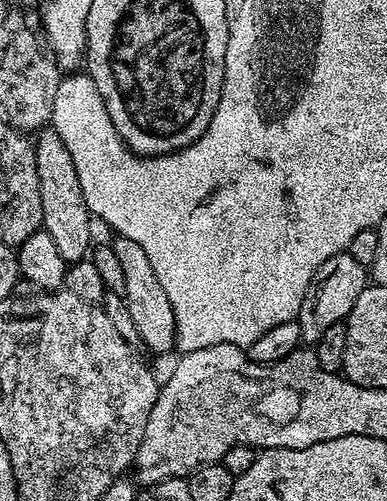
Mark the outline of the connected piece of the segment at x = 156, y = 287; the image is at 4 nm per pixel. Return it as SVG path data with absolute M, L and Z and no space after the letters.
M117 235L110 246L114 254L118 254L118 262L122 262L122 274L126 274L126 286L122 299L128 305L128 313L132 324L136 327L139 339L154 352L168 352L176 348L176 323L174 322L174 306L170 306L170 298L166 298L166 290L162 290L162 282L158 282L158 274L154 274L154 266L150 266L150 258L138 242L127 240Z

